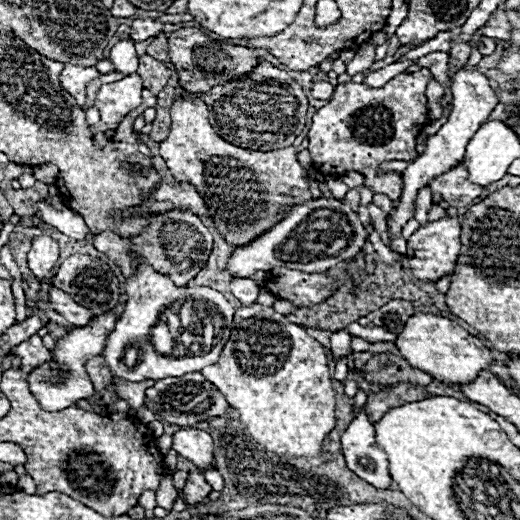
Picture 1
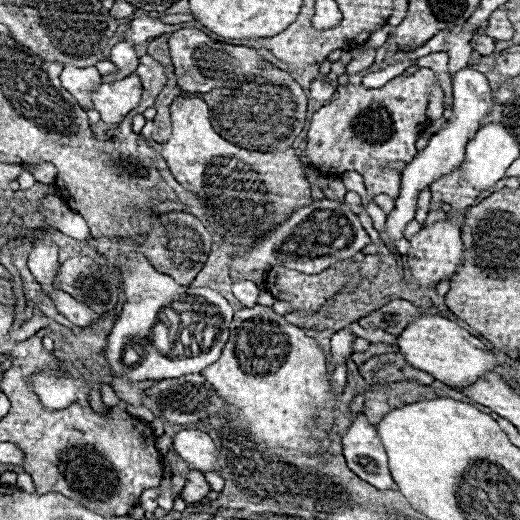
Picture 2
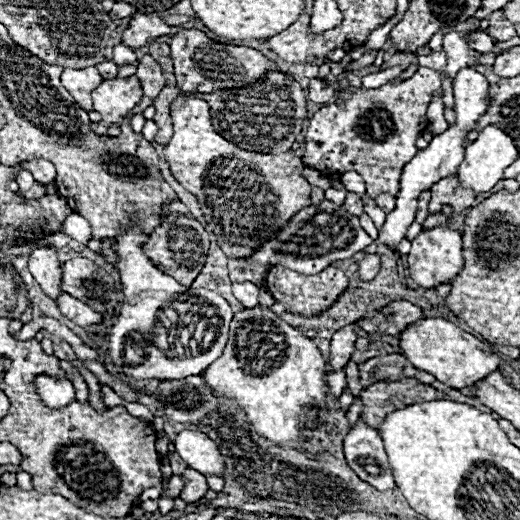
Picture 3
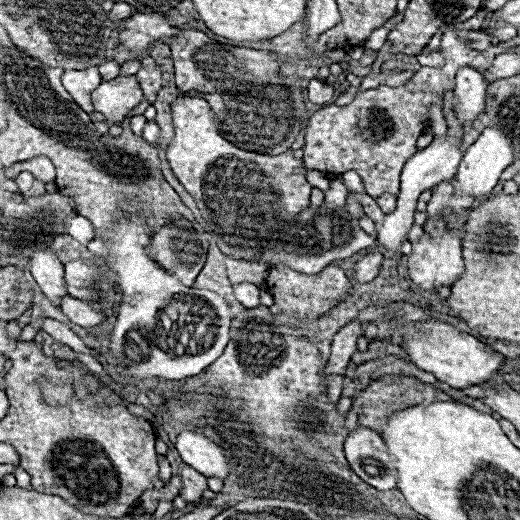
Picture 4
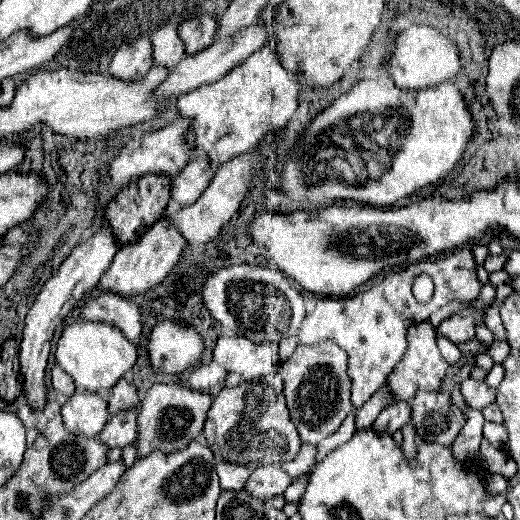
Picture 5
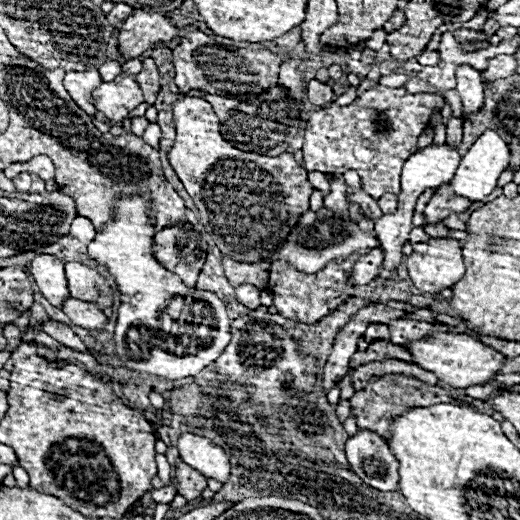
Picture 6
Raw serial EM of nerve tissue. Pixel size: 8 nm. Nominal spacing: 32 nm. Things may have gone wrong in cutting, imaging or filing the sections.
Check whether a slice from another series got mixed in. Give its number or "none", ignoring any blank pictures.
5

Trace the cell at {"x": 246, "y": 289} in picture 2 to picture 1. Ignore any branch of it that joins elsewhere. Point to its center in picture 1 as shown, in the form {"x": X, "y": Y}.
{"x": 245, "y": 289}

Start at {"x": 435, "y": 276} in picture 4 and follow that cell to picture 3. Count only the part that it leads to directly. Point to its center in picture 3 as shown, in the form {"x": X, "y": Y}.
{"x": 436, "y": 257}

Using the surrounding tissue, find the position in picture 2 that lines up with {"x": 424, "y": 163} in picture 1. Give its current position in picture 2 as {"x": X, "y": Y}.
{"x": 424, "y": 163}

